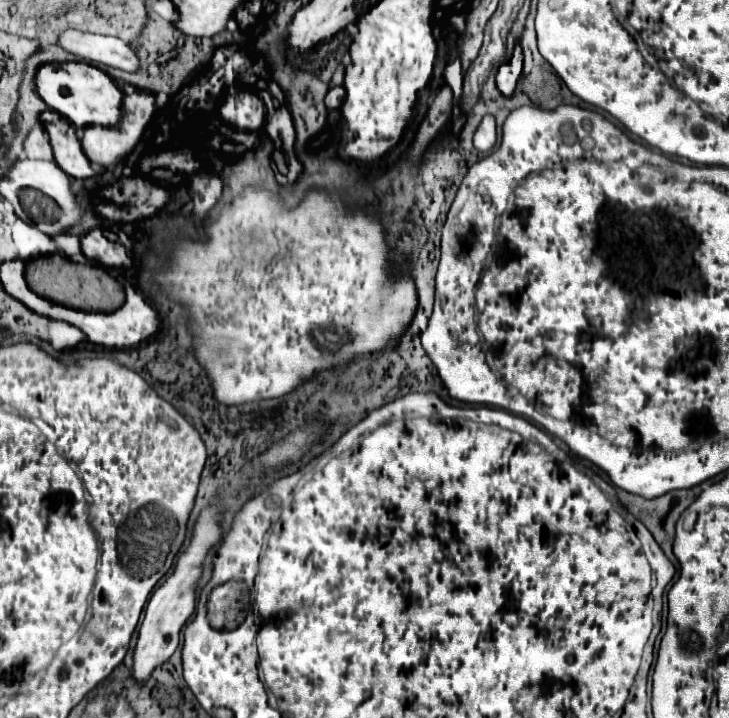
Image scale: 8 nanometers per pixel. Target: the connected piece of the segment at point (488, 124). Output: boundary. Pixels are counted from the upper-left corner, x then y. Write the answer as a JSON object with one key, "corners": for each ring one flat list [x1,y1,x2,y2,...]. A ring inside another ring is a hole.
{"corners":[[486,114,474,134,474,146,480,152,488,152,492,150,494,144,496,144,496,122,492,114]]}

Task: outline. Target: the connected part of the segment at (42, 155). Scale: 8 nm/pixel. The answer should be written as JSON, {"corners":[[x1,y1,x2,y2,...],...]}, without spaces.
{"corners":[[34,126,28,136,24,138,24,150,28,158,40,158,40,160,52,160,52,146,48,144,48,136,44,136,42,126]]}

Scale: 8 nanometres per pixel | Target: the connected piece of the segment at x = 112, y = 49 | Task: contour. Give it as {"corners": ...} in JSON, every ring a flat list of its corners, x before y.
{"corners":[[64,30,58,38,58,46,86,62,100,62,126,72,138,70,138,58,134,50,120,38,98,36,80,30]]}

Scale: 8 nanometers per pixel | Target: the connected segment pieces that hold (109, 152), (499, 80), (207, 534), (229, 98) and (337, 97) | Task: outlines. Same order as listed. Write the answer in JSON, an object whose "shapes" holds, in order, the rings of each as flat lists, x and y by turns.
{"shapes":[[[124,94,122,118,116,126,86,126,80,142,88,160,104,168,126,156,138,144,138,140,130,138,130,94]],[[516,42,512,58,498,68,498,74,496,74,496,86,498,86,498,90,504,96,510,96,514,92,514,88,516,88,516,82,518,82,520,74,522,74,522,48]],[[208,506,202,510,196,528,194,528,194,536,190,546,186,548,186,552,178,558,174,574,152,594,148,606,146,606,146,616,144,622,140,626,138,632,138,642,134,648,134,666,132,666,132,678,136,680,136,684,144,684,150,680,152,672,156,666,164,664,174,650,178,648,178,638,180,638,180,630,186,624,186,620,192,616,194,612,194,588,196,582,202,576,202,564,206,558,208,548,212,546,212,542,220,542,220,526,218,526,218,514,214,506]],[[228,86,220,114,226,122,240,130,256,132,264,126,264,102,258,94,238,86]],[[342,86,330,88,328,94,326,94,326,108,336,110,336,108,342,106,342,102,344,102,344,88]]]}

